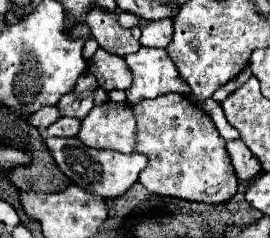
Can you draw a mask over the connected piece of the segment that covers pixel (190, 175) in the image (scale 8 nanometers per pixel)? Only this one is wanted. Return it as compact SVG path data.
M164 94L132 106L136 118L134 152L148 158L138 182L152 194L190 202L226 204L238 192L238 178L226 152L226 140L218 134L212 118L184 94Z

